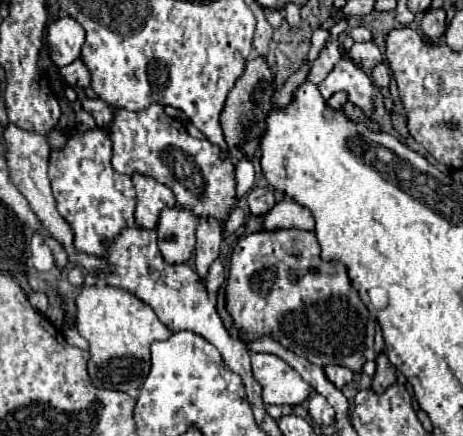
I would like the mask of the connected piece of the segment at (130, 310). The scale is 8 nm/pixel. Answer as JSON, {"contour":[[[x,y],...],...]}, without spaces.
{"contour":[[[107,284],[83,286],[75,304],[77,304],[75,328],[89,342],[91,358],[87,364],[87,372],[91,384],[121,392],[137,390],[149,374],[151,342],[167,340],[171,336],[171,330],[165,324],[161,324],[151,306],[147,306],[135,294],[123,288]]]}

